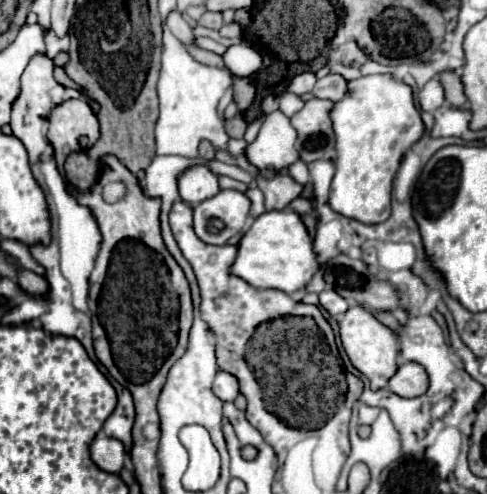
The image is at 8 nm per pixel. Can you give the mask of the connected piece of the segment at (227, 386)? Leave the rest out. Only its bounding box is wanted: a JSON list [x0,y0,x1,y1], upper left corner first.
[212,371,238,401]

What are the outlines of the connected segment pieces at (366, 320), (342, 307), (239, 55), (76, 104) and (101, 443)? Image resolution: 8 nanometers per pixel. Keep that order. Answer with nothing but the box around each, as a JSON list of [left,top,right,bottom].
[[340,305,400,389],[320,291,348,317],[224,43,262,77],[48,99,98,159],[90,433,124,473]]

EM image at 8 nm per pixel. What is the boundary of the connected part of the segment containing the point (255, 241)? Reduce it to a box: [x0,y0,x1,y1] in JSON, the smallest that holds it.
[230,211,320,293]

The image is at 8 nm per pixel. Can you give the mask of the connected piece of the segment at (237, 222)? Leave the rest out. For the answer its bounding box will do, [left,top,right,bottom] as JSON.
[194,191,250,245]

